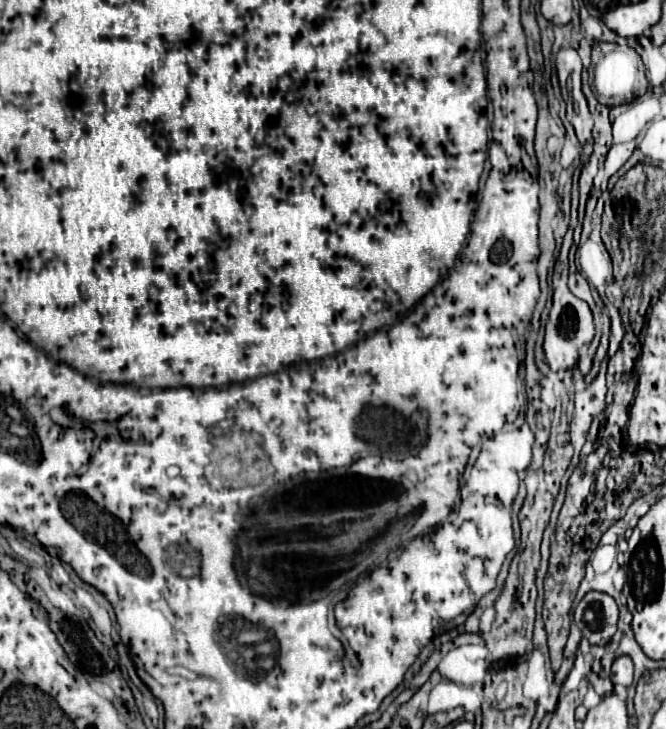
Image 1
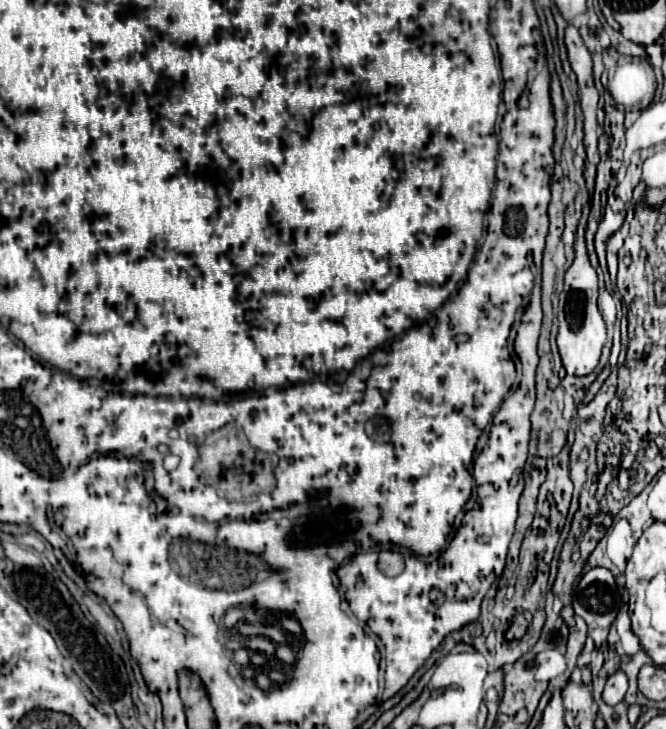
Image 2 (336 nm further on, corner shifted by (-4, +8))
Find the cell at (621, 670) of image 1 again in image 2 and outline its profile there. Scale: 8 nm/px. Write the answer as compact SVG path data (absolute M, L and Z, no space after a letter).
M615 671L609 679L607 679L607 685L605 685L605 691L603 691L603 701L607 705L615 705L619 701L623 701L625 693L627 693L627 675L625 671Z

